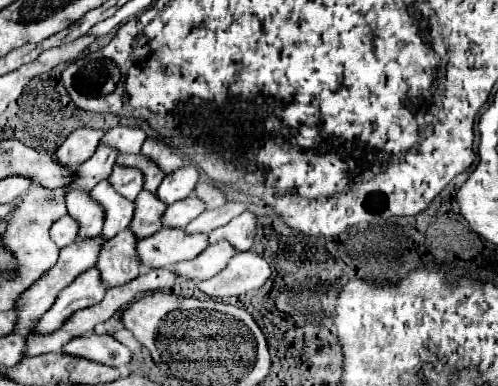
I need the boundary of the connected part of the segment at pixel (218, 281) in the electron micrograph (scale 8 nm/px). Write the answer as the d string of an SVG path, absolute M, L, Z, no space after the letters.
M236 252L228 266L216 276L198 282L196 286L212 298L242 296L246 292L258 290L270 278L268 262L256 252Z

